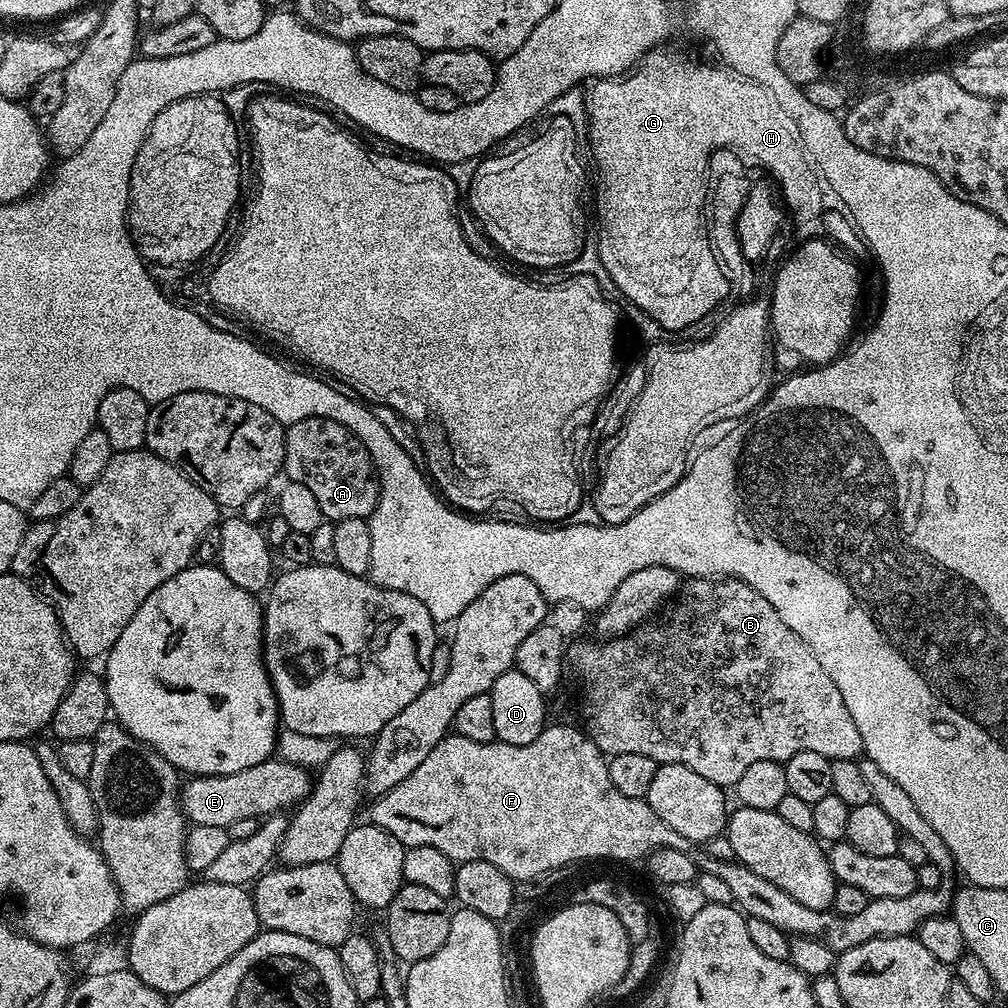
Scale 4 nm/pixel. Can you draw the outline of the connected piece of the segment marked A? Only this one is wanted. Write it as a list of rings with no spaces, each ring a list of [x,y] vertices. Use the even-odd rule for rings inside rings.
[[[302,418],[302,422],[287,425],[282,472],[288,480],[308,487],[314,498],[318,498],[318,506],[328,522],[342,518],[367,520],[380,501],[380,485],[374,479],[366,446],[346,426],[330,418]]]

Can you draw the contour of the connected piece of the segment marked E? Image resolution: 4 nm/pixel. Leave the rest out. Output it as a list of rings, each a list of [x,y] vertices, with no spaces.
[[[269,758],[258,766],[221,776],[192,776],[180,789],[180,809],[189,825],[222,826],[228,829],[242,818],[260,820],[295,809],[311,792],[314,776],[309,769],[279,758]]]

